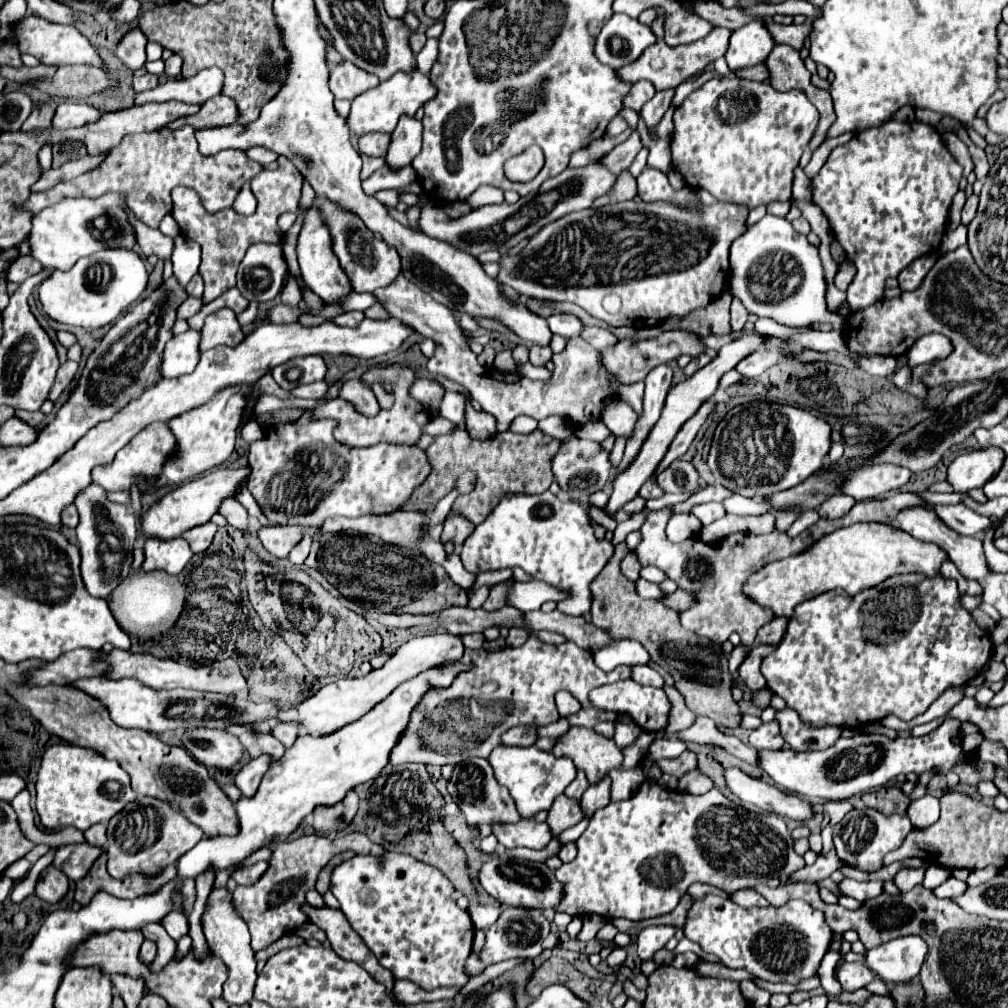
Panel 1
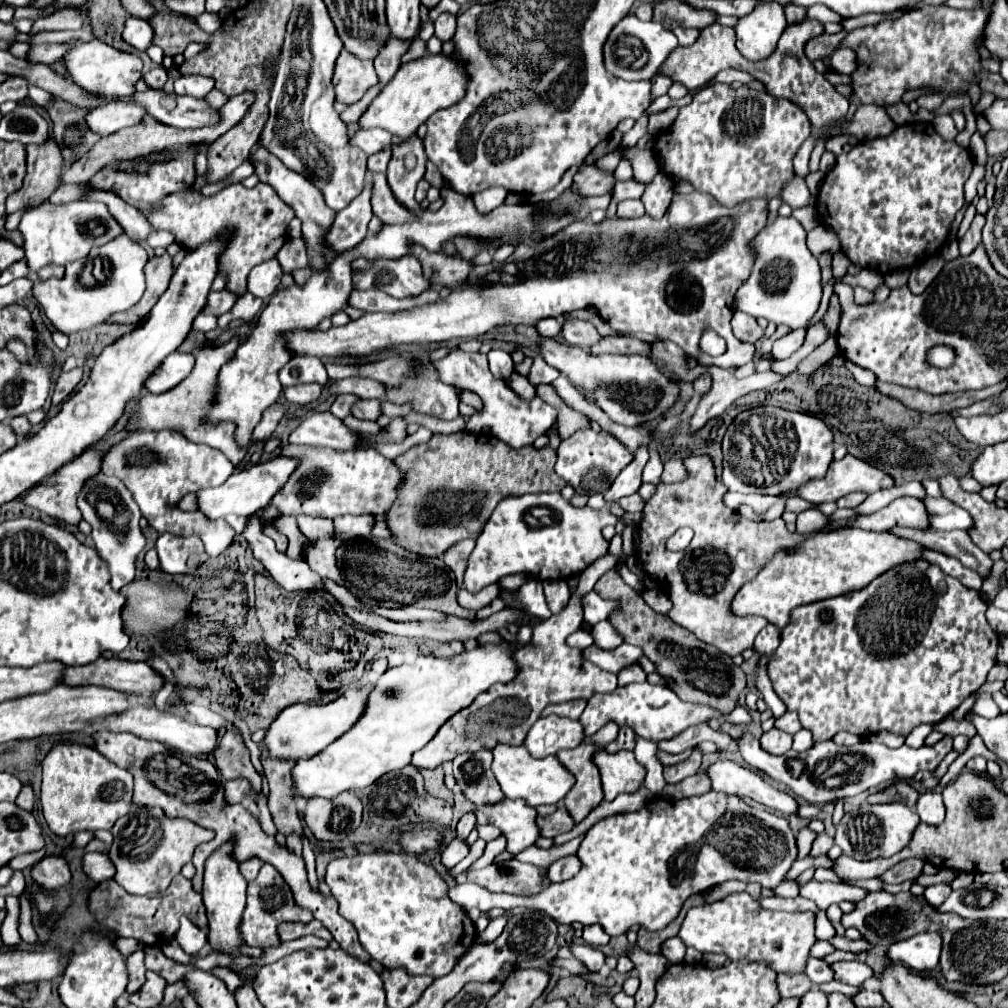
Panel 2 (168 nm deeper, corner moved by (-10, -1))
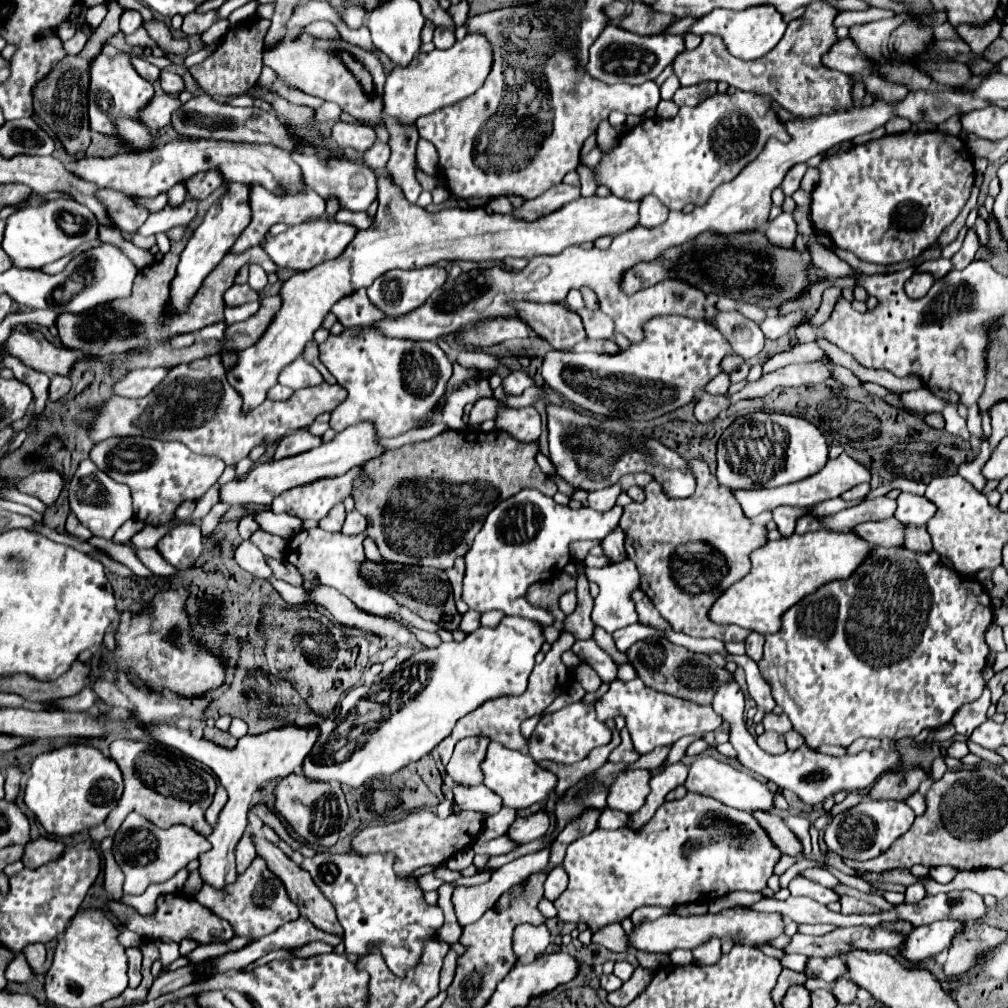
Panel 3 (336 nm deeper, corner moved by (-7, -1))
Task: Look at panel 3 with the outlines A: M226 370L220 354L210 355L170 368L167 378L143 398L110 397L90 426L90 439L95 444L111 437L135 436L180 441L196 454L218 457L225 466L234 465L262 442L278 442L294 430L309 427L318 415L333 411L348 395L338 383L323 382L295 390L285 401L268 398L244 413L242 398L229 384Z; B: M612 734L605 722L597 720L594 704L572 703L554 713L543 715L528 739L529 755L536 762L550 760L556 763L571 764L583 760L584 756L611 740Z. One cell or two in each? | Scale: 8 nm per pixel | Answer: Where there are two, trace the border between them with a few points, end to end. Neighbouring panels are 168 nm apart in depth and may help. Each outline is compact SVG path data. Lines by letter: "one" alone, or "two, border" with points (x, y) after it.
A: one
B: one

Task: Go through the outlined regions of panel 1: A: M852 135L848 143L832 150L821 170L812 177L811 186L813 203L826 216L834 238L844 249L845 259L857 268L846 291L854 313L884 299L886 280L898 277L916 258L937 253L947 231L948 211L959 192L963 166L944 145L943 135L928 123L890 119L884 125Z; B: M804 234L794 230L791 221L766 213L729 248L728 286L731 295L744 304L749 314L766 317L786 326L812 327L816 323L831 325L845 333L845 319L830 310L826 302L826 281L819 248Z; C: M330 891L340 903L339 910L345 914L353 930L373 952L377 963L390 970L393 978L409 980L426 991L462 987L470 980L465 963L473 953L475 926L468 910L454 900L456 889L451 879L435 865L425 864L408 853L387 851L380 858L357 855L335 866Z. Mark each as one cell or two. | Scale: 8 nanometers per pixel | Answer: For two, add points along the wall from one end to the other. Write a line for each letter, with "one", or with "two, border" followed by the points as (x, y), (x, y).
A: one
B: one
C: one

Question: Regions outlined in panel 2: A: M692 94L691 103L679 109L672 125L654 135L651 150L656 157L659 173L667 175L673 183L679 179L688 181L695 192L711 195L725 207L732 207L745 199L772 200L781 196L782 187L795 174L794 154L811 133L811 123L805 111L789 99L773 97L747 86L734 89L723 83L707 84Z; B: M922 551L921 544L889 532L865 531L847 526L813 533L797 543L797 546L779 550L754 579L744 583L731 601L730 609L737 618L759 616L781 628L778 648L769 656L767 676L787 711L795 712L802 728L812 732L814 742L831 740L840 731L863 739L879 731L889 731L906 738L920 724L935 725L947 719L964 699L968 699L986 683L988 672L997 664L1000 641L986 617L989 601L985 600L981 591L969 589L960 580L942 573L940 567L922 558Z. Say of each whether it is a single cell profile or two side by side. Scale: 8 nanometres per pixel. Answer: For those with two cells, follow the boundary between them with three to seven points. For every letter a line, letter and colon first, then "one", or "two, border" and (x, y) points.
A: one
B: two, border (921, 558), (902, 562), (861, 588), (801, 604), (789, 614), (788, 622), (781, 628)

